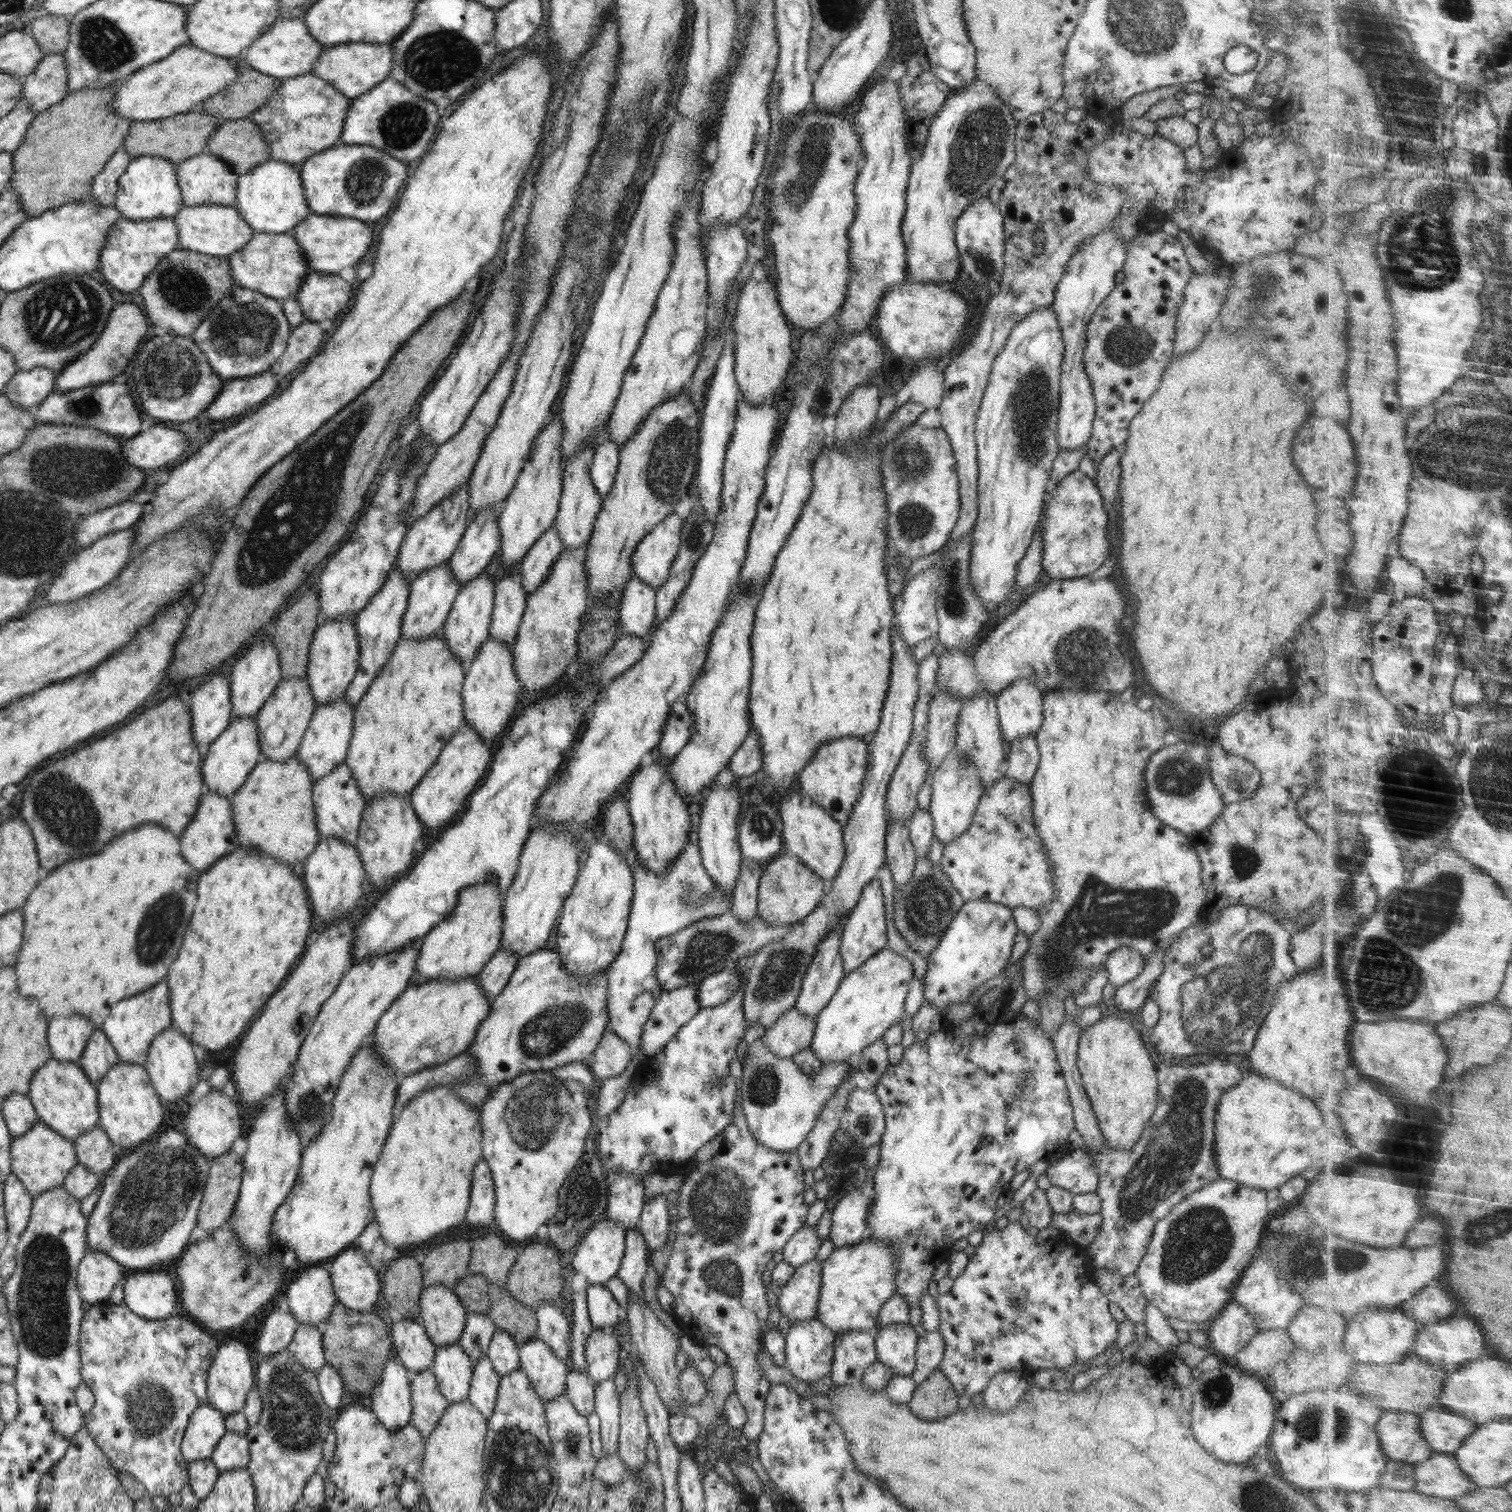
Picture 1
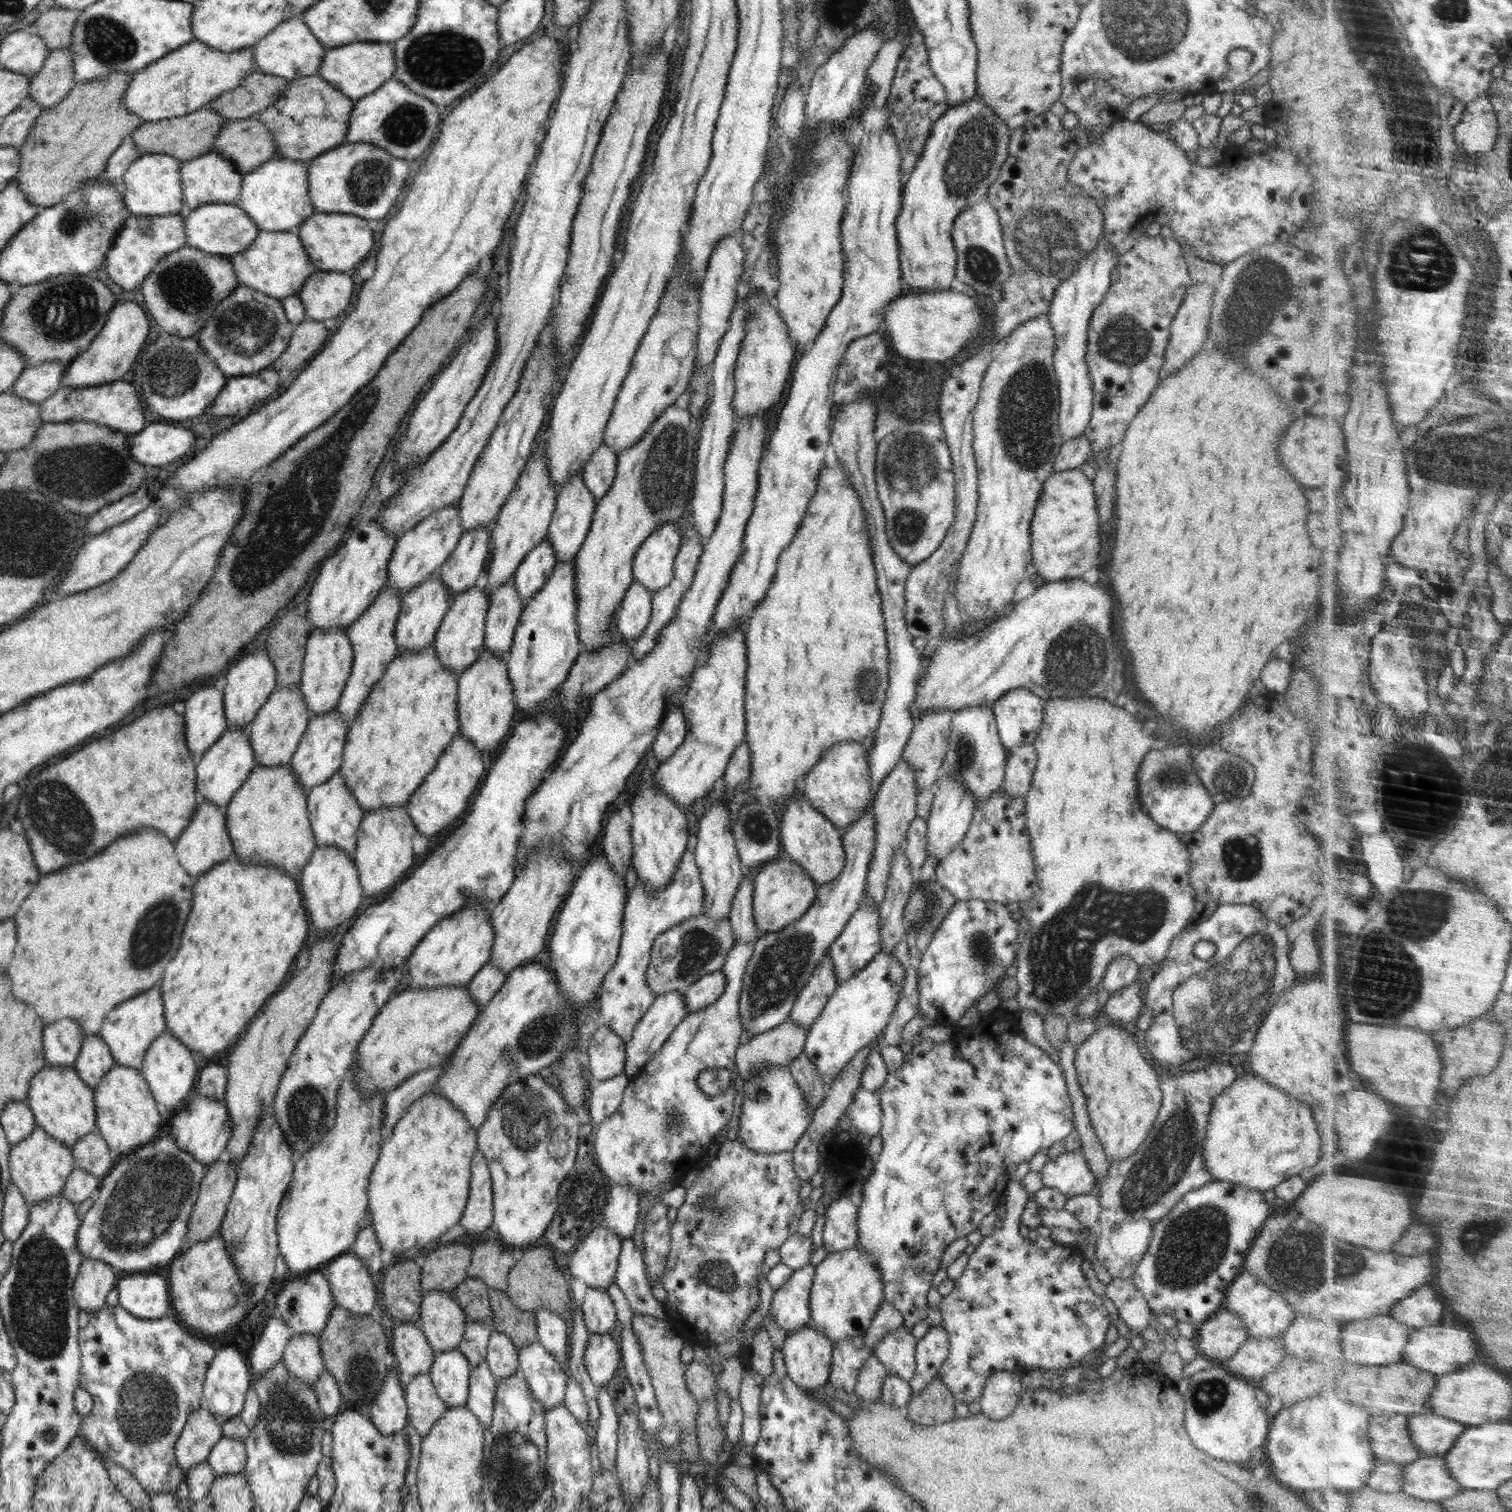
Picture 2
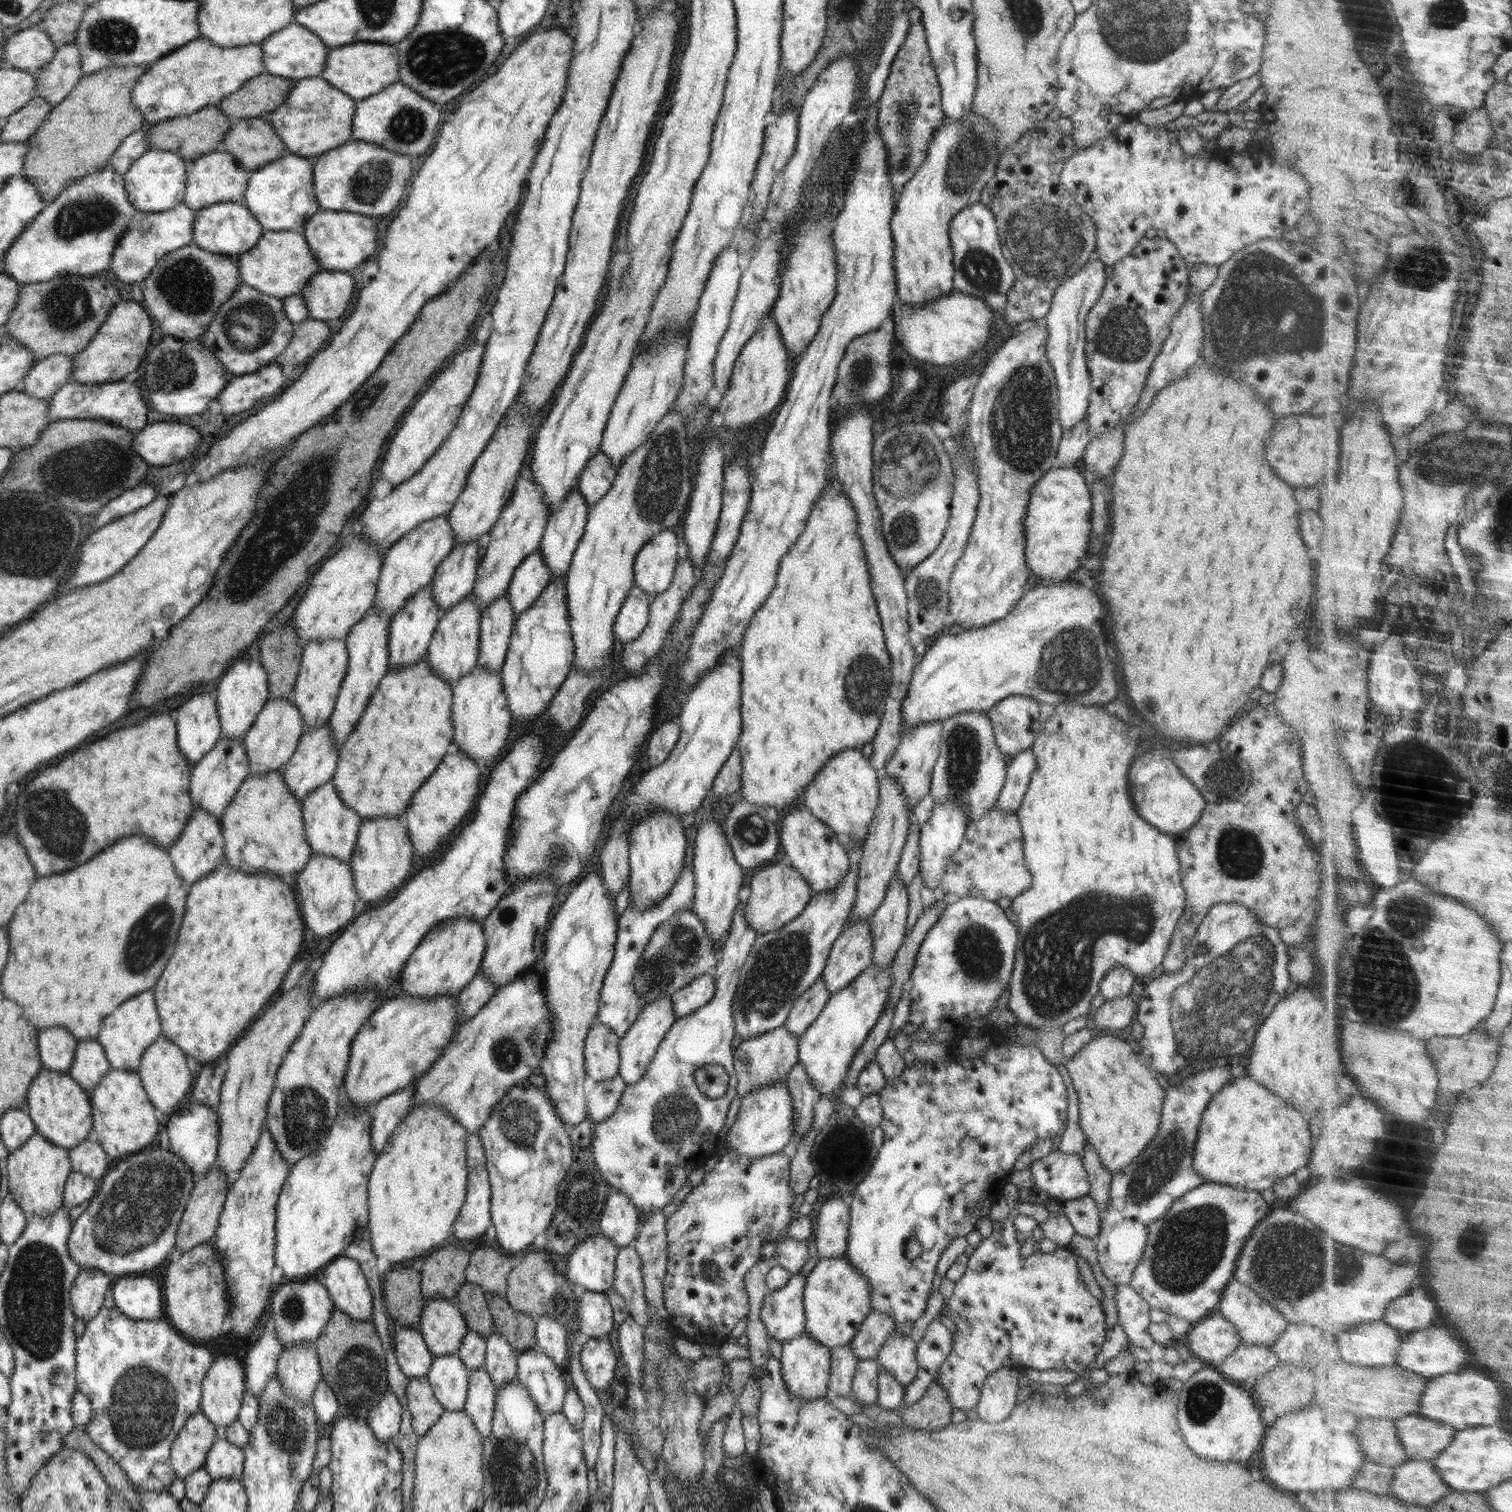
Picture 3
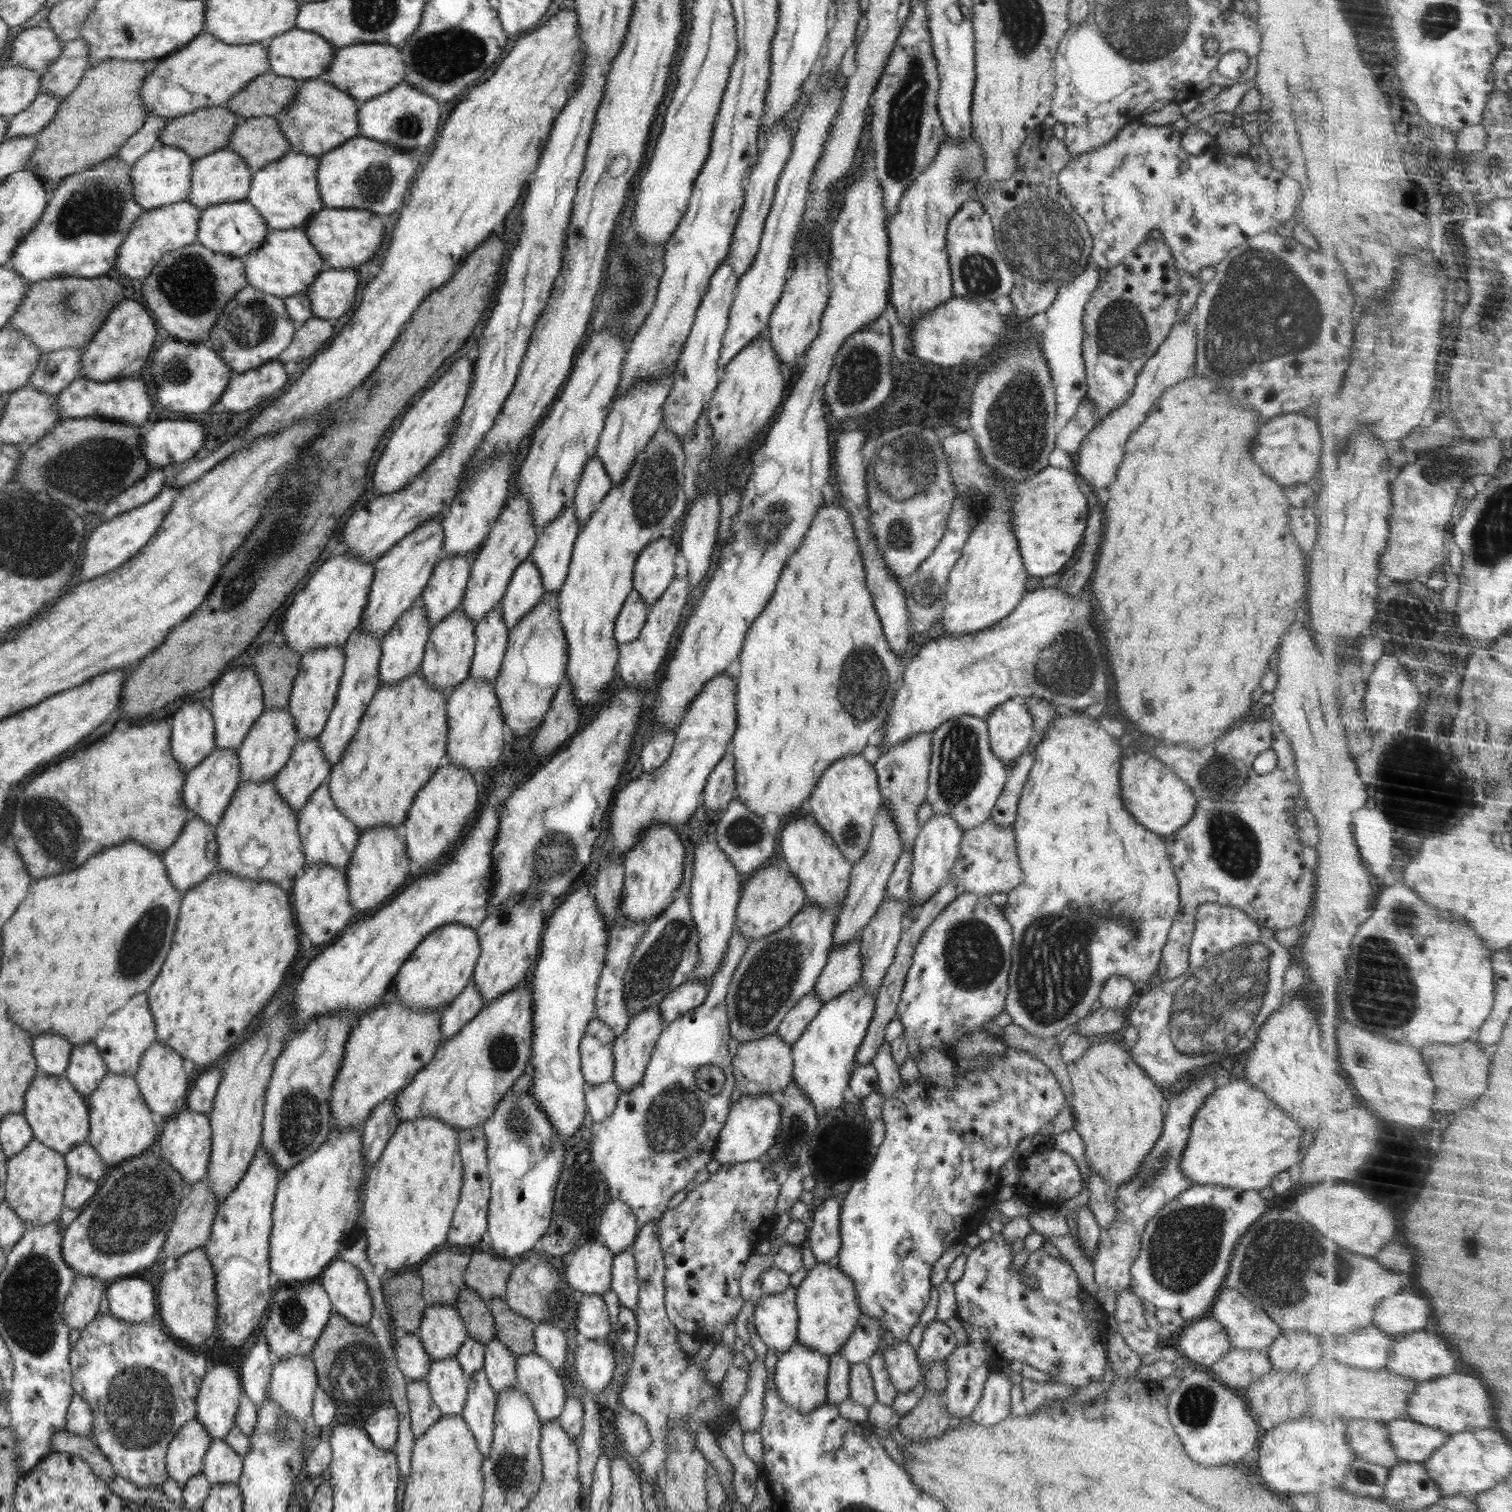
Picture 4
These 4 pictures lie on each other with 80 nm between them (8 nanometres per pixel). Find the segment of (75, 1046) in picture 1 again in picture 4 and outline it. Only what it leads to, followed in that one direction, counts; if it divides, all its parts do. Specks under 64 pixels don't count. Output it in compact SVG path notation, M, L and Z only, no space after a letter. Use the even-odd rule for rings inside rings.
M44 1034L34 1038L34 1056L37 1068L46 1075L64 1075L73 1045L59 1034Z

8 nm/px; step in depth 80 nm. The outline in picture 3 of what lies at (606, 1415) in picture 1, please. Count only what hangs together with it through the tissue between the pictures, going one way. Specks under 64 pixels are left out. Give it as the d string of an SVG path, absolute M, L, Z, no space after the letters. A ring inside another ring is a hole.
M603 1415L601 1443L595 1464L598 1489L603 1498L609 1498L613 1489L613 1464L615 1461L615 1444L618 1434L612 1430L610 1417Z

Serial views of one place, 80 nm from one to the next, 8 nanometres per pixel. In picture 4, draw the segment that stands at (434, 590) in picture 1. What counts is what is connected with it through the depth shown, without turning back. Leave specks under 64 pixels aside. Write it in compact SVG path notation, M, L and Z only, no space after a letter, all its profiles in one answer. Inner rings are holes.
M417 600L387 632L381 640L382 656L379 664L379 685L394 684L419 670L423 661L426 642L432 626L429 626L427 612Z

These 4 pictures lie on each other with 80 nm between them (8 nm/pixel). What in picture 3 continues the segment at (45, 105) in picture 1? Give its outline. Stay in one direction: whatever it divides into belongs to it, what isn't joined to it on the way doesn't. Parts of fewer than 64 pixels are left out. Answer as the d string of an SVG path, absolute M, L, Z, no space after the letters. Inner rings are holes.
M76 43L56 49L54 58L35 77L35 95L45 98L54 107L71 94L71 90L83 77L81 52Z

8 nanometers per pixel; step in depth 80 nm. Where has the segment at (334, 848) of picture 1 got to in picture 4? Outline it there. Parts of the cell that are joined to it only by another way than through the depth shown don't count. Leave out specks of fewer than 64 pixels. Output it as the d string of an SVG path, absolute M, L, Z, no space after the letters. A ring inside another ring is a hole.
M306 864L294 881L291 898L299 932L301 936L312 940L314 946L334 942L353 921L352 915L357 915L350 905L345 869L334 868L329 864Z

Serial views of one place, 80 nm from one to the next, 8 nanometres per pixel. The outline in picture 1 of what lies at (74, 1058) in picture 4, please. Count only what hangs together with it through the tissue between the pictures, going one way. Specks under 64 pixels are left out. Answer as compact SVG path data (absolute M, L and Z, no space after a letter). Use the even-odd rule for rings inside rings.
M96 1028L87 1040L84 1054L79 1058L78 1064L86 1073L88 1080L97 1084L119 1061L116 1050L110 1044L104 1031Z

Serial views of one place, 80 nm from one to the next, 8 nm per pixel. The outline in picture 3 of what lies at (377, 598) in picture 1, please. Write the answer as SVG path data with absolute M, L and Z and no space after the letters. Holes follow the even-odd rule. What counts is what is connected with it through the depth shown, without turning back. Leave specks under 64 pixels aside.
M373 606L366 611L364 618L350 629L344 640L349 654L346 676L342 680L342 687L339 690L333 713L327 720L329 726L331 726L333 741L338 748L341 748L348 735L354 730L368 701L378 688L378 683L388 672L387 664L390 656L389 622L389 616L385 616L377 606Z

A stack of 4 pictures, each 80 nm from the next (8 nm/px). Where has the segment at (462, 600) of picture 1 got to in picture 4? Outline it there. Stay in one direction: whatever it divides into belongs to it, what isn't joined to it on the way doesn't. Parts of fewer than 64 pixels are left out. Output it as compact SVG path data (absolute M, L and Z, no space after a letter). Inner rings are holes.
M459 607L431 628L419 673L432 688L450 693L467 679L475 651L475 626Z

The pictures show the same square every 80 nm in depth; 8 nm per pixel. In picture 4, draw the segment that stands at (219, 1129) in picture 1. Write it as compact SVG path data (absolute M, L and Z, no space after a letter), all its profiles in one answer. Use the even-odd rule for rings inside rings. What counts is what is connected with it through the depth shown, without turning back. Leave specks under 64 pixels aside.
M185 1108L163 1124L161 1135L158 1137L158 1144L160 1144L158 1154L162 1160L169 1162L170 1166L180 1173L183 1184L186 1184L184 1190L187 1191L191 1185L207 1176L212 1143L212 1129L206 1113Z

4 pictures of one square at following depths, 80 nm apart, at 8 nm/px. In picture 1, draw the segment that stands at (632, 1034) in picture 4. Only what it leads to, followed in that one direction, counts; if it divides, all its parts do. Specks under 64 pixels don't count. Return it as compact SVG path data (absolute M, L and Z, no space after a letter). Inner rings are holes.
M699 983L662 991L654 1008L643 1024L640 1050L637 1054L651 1058L668 1044L678 1029L686 1024L701 1008L697 999Z

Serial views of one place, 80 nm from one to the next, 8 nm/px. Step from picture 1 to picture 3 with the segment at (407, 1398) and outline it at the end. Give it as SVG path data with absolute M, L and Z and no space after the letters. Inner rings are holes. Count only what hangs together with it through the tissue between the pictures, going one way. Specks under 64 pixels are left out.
M389 1386L382 1399L378 1404L375 1404L374 1409L369 1412L366 1418L374 1436L380 1442L388 1442L395 1434L398 1434L402 1411L402 1404Z

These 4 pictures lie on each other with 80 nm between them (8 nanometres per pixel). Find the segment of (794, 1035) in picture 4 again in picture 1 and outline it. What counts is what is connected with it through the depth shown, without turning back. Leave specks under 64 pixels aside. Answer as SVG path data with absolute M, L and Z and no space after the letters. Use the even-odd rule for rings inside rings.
M842 917L824 940L818 943L814 960L806 971L795 1009L805 1016L816 1018L830 1002L838 990L840 981L845 977L842 958L839 955L843 924L848 918Z

